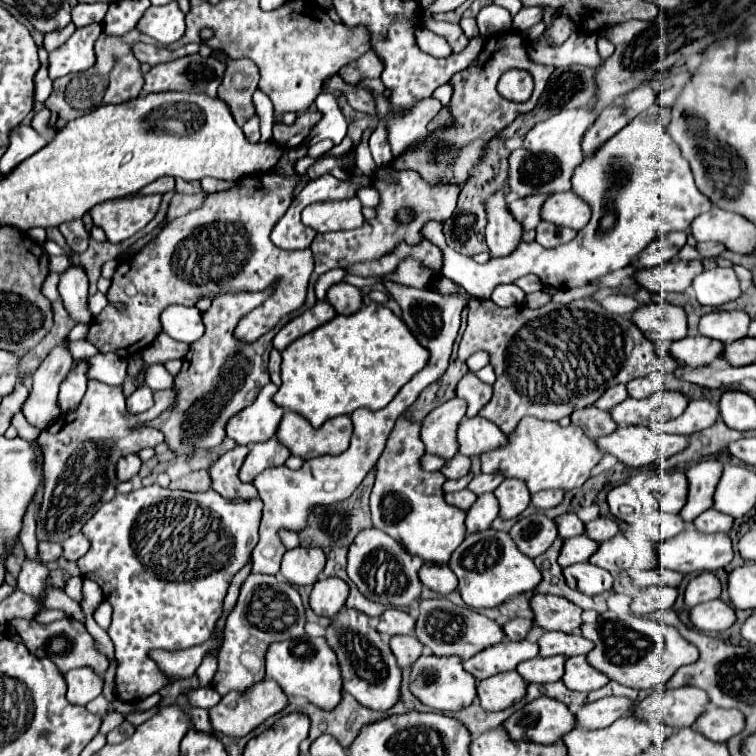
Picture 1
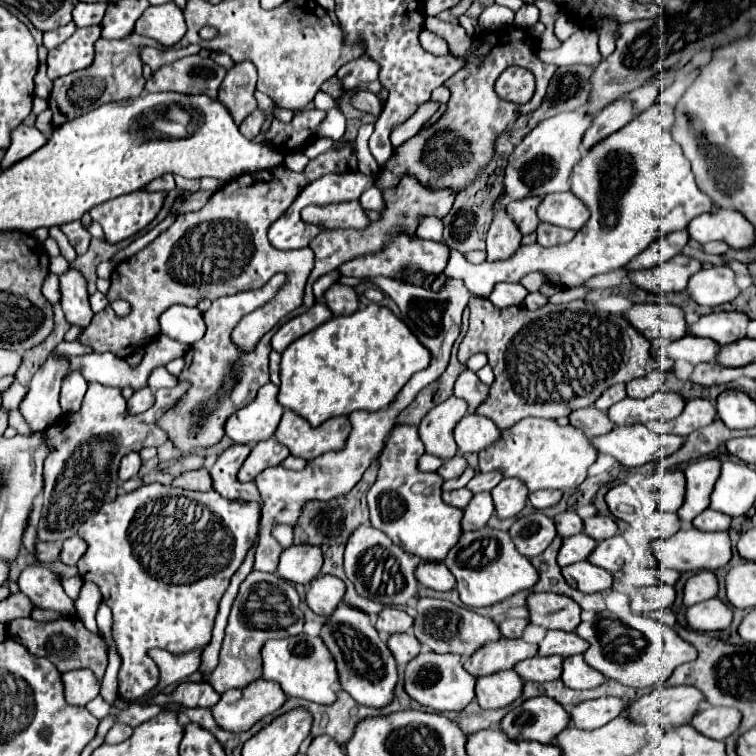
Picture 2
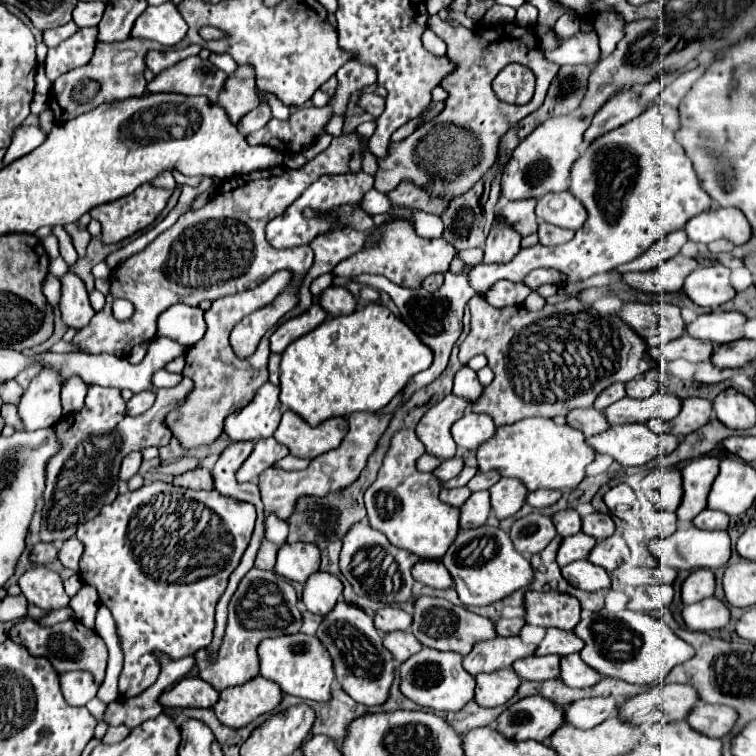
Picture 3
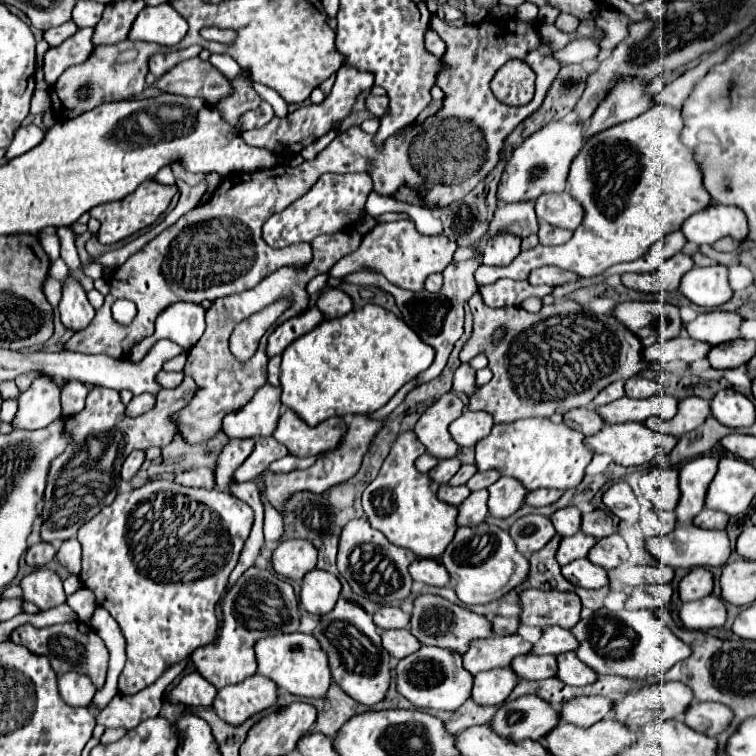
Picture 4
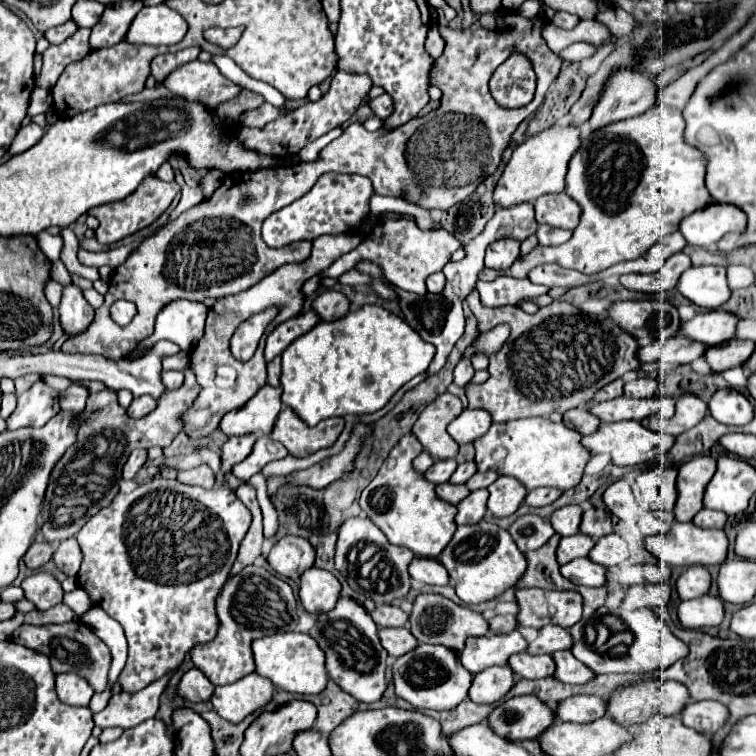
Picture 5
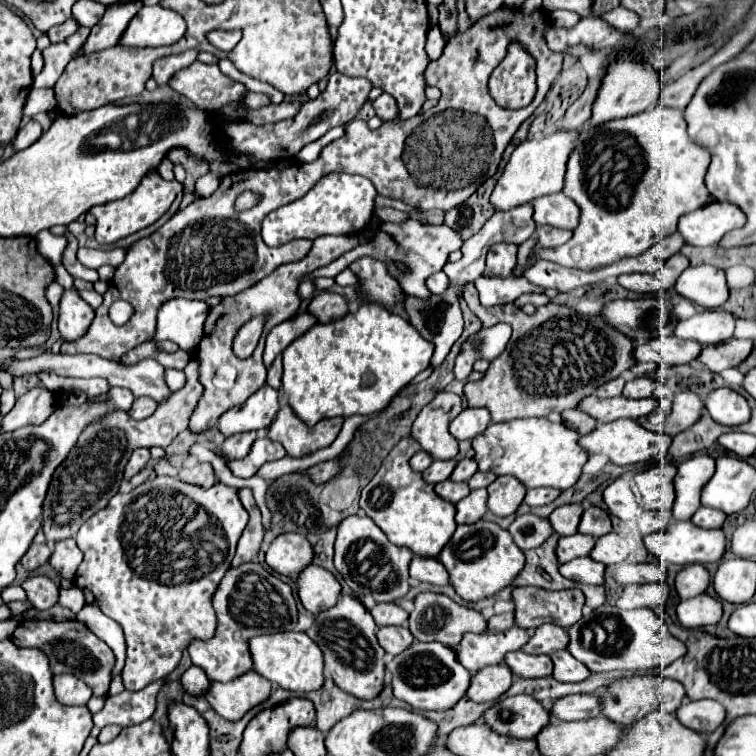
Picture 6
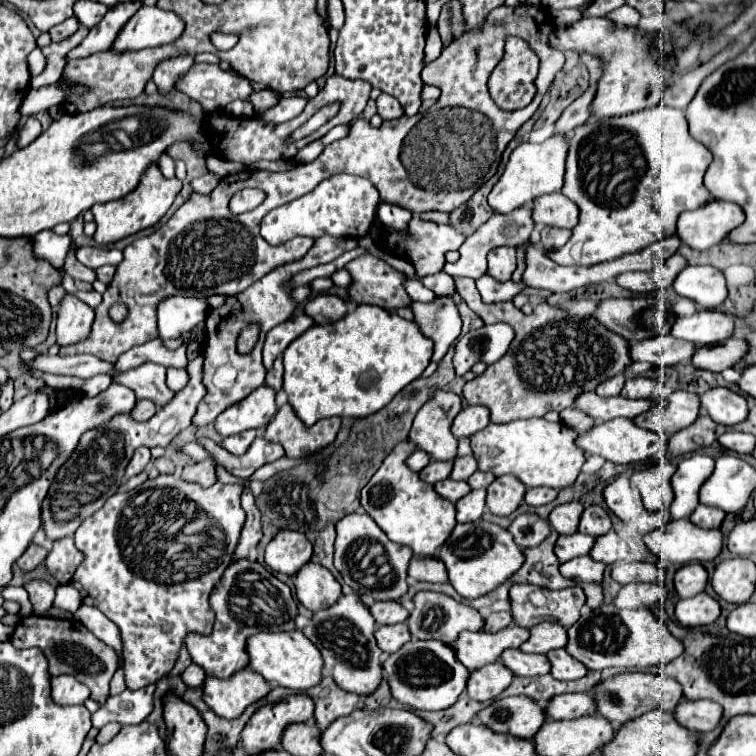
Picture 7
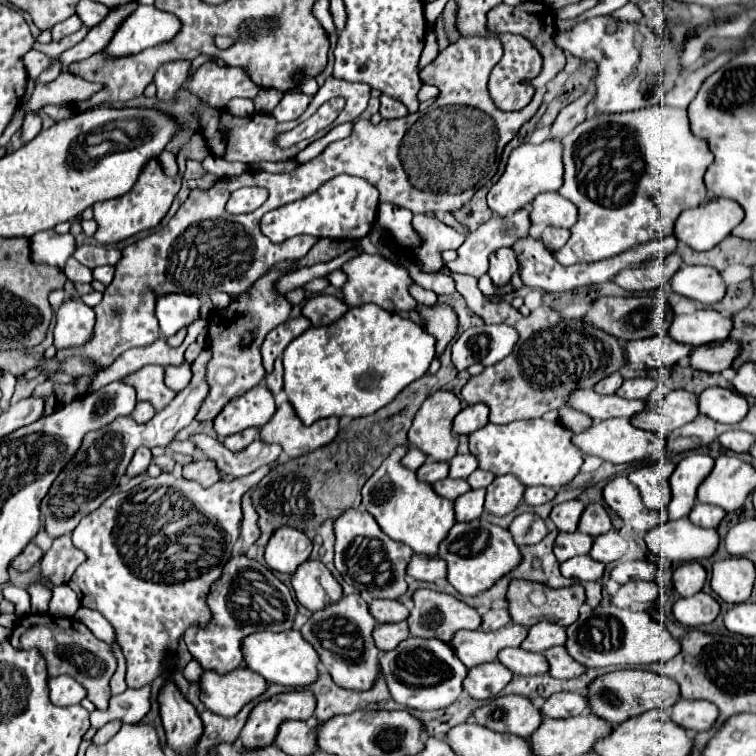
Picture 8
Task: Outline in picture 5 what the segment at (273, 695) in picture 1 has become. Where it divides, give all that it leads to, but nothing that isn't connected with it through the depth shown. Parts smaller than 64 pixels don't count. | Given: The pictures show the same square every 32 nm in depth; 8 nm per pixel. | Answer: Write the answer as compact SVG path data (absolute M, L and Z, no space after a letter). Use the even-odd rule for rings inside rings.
M256 672L236 680L236 684L214 686L210 698L214 710L228 722L240 722L272 700L272 682Z

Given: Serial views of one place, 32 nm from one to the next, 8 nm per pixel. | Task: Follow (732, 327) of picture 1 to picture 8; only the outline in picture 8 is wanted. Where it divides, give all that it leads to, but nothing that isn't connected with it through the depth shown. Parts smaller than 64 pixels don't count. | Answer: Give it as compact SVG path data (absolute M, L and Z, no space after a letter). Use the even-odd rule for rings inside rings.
M696 310L694 314L682 314L674 316L674 322L670 324L670 336L680 342L688 344L692 348L726 340L732 330L732 318L716 312L716 310Z

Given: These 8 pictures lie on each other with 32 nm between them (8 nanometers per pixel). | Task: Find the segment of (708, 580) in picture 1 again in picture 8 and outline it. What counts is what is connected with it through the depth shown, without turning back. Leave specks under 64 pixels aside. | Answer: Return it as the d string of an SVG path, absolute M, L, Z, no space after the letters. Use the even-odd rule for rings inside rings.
M698 560L680 562L672 568L672 584L680 596L694 596L702 590L706 580L706 570Z

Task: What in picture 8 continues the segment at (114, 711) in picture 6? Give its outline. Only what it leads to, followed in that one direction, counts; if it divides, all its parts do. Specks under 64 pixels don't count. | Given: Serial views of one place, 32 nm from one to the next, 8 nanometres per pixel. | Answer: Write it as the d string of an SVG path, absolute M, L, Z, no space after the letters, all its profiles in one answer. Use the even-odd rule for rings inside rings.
M144 686L140 690L136 690L136 688L130 690L128 688L124 694L112 696L108 710L90 712L92 728L98 730L110 720L122 720L124 724L136 724L150 710L150 700L148 698L150 698L150 686Z

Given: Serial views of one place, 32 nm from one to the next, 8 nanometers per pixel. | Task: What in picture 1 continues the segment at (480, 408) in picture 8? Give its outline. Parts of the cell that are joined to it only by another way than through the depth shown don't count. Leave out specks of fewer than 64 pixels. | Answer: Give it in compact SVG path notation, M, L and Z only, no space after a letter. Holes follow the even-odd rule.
M482 416L464 418L456 434L458 434L456 438L460 454L464 456L474 456L474 454L480 456L482 452L506 444L506 434L500 428L496 428L496 424L492 424L490 420L484 420Z

